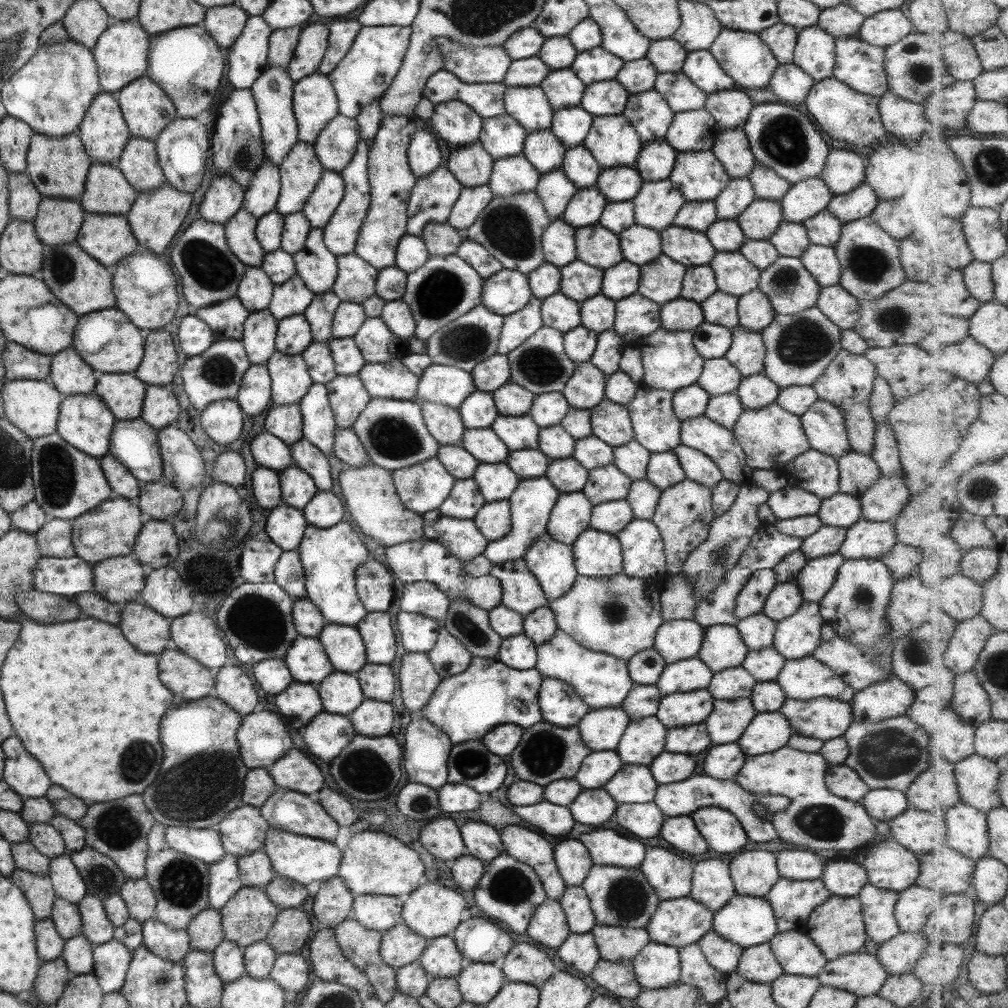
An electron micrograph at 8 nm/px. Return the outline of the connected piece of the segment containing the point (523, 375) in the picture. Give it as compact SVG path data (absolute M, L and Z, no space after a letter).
M541 325L525 342L506 354L510 379L509 382L522 386L531 394L561 392L567 379L573 374L575 364L564 353L562 334L548 326Z

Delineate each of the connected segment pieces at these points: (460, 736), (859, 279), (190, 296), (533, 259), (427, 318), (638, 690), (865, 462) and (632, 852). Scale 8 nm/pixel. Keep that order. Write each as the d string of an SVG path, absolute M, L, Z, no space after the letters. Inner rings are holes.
M472 656L467 669L439 681L429 701L417 716L439 727L447 734L452 745L479 741L483 735L499 725L515 725L526 729L542 720L537 703L541 679L542 676L535 667L515 670L499 662L496 657Z
M871 217L842 223L834 253L841 266L839 286L857 300L875 300L906 280L898 259L898 241L888 236Z
M199 219L191 222L171 252L171 266L179 276L181 294L191 310L209 306L236 297L237 287L245 275L245 265L229 250L224 236L224 226Z
M534 191L517 193L508 197L493 197L475 222L462 231L462 235L485 248L503 269L526 275L544 262L540 238L550 222Z
M429 255L417 270L406 273L405 292L400 298L415 320L416 338L425 341L440 326L465 314L481 302L483 279L457 255Z
M633 684L620 707L629 720L637 720L655 715L660 698L656 685Z
M849 451L836 459L836 462L839 494L859 498L875 479L879 479L880 470L870 456Z
M595 830L581 834L578 841L587 849L593 865L631 869L641 864L646 851L641 842L627 840L615 830Z

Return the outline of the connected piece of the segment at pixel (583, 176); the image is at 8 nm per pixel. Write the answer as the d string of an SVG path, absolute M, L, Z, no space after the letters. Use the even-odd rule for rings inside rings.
M582 144L566 149L560 169L577 189L595 186L601 170Z

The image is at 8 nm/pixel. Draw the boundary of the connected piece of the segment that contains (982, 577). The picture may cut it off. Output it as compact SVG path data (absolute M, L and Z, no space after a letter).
M973 548L964 553L962 574L985 584L998 574L1000 558L998 548Z

